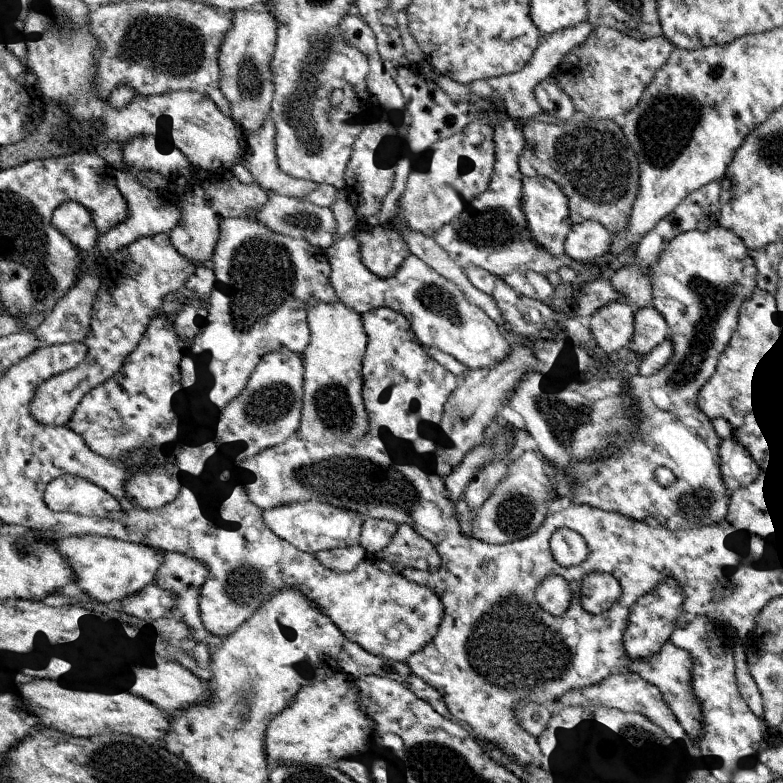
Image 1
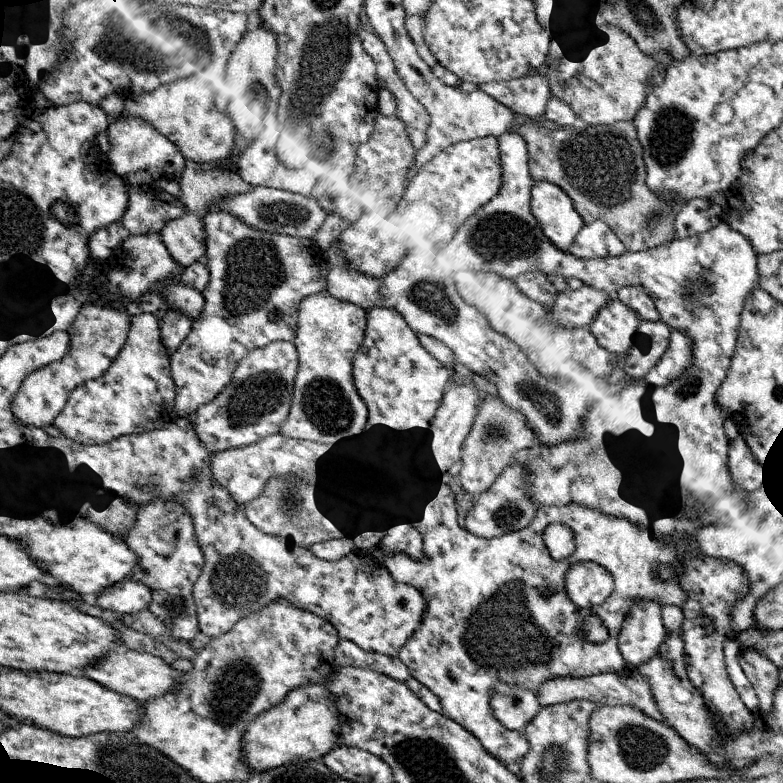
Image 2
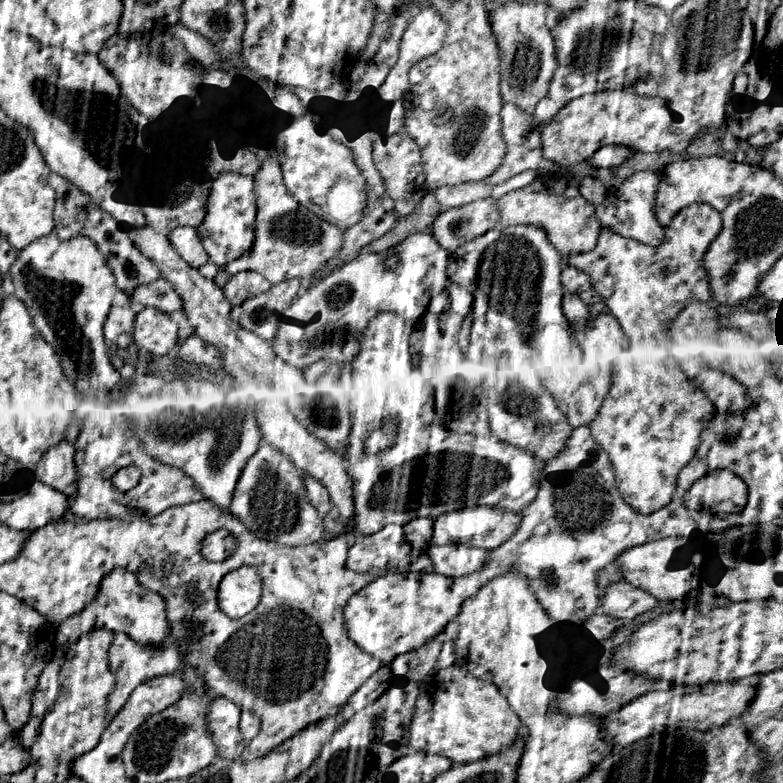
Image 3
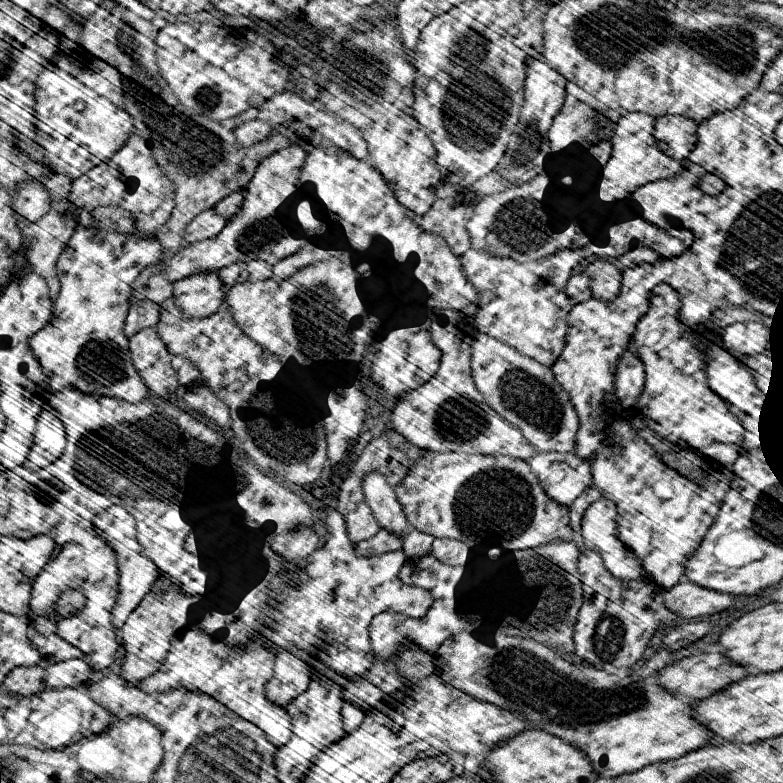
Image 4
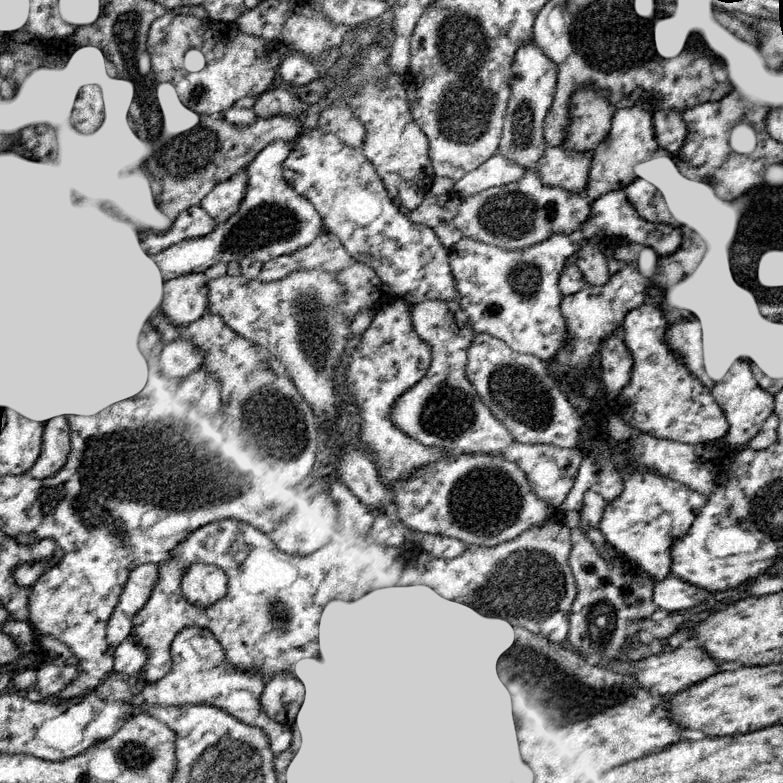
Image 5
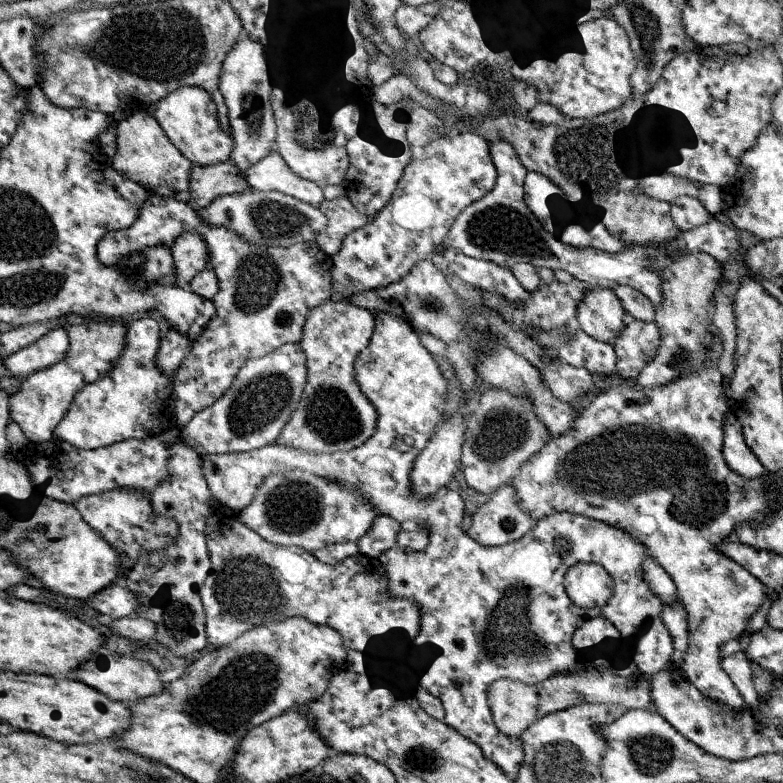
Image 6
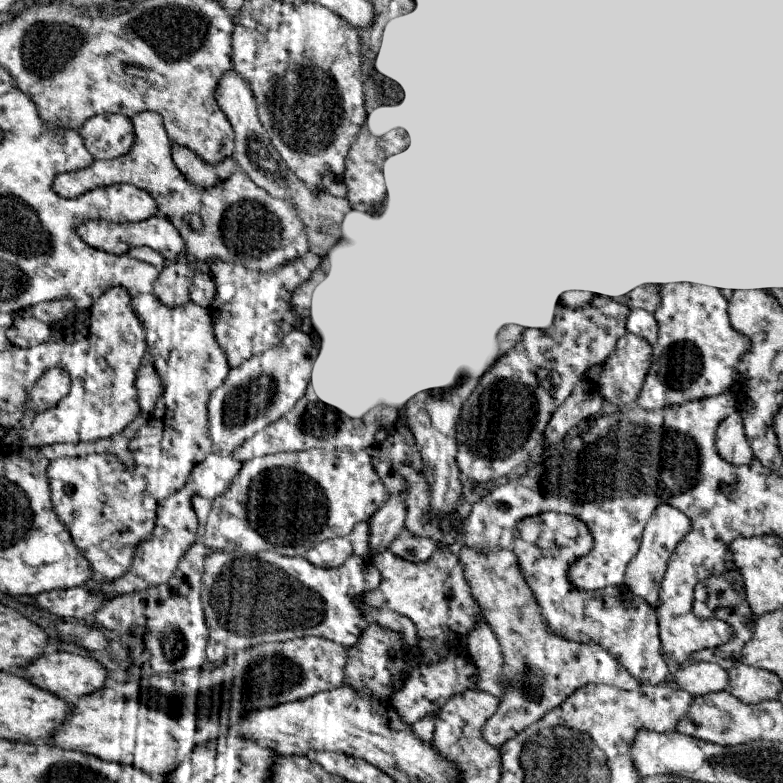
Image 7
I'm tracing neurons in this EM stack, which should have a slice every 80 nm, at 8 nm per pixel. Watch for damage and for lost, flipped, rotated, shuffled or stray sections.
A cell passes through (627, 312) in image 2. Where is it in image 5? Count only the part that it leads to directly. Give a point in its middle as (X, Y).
(183, 300)

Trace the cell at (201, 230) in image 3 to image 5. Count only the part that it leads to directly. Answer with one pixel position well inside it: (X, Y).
(226, 198)

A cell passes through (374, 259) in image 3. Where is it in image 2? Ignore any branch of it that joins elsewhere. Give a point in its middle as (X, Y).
(422, 295)

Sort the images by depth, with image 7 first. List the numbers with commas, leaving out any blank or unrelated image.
7, 4, 5, 6, 2, 1, 3

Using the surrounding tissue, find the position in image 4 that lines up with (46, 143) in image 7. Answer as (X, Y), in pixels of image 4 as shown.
(736, 143)

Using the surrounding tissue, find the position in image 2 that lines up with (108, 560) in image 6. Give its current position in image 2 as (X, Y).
(101, 554)

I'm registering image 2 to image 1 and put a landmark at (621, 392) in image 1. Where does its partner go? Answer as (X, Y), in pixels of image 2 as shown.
(626, 401)

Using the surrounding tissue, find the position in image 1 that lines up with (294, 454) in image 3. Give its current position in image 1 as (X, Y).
(499, 455)

